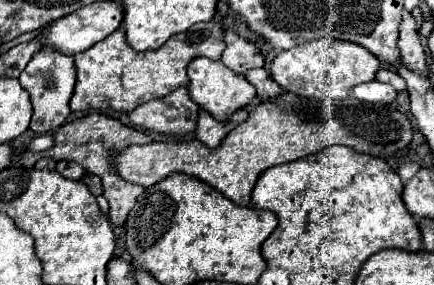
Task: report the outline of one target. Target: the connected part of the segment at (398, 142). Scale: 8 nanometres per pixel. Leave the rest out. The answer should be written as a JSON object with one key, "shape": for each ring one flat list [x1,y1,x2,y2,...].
{"shape":[[285,92,279,98,261,102,249,112,249,118,227,134,219,148,201,146,199,140,189,142,151,142,145,146,131,144,119,154,113,154,113,170,127,182,151,186,173,172,183,172,219,190,231,202,249,206,251,190,257,178,273,166,317,154,333,144,355,148,357,152,387,158,403,150,413,138,409,118,389,106,361,102,357,98,345,102,307,100]]}

